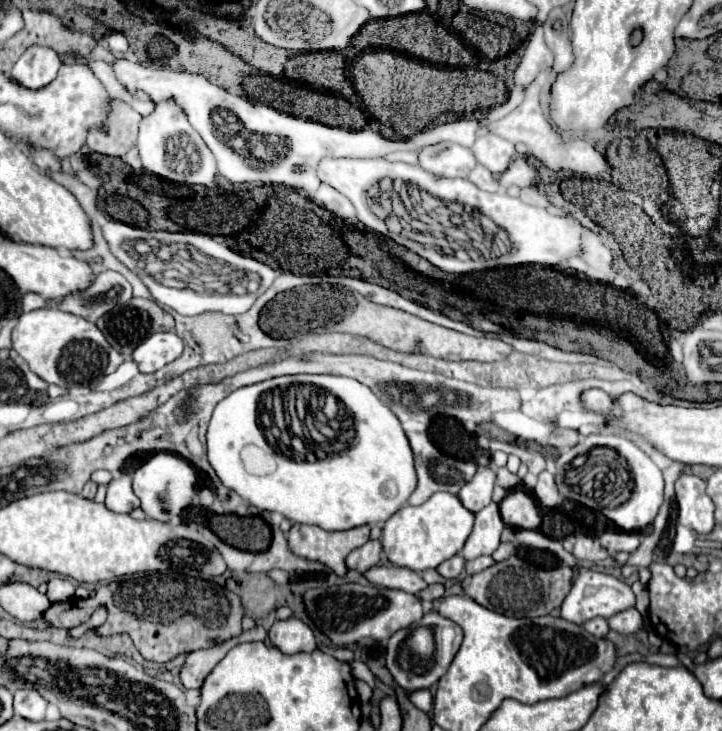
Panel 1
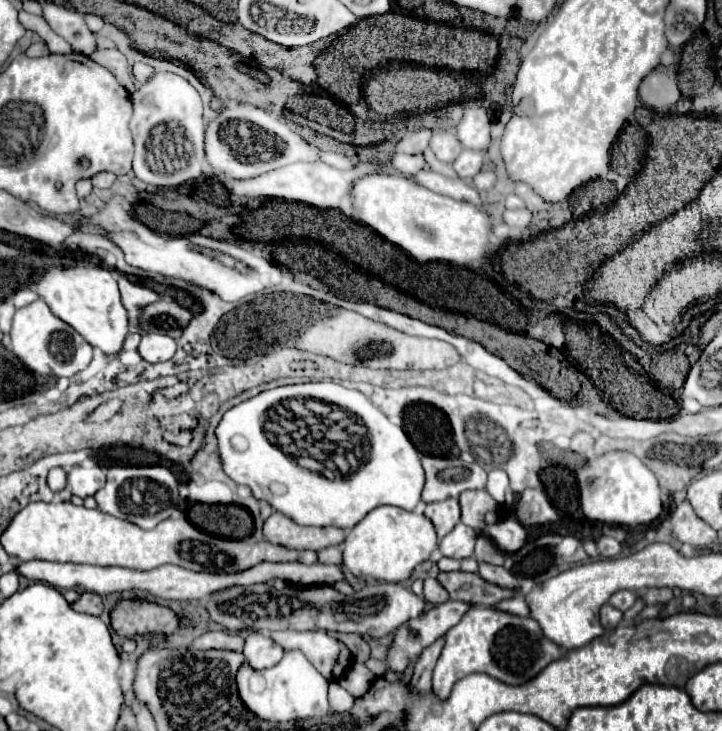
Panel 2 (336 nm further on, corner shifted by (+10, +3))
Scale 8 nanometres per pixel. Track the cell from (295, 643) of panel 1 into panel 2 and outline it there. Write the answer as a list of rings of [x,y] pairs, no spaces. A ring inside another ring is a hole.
[[[250,633],[246,637],[244,655],[246,655],[246,661],[254,669],[268,669],[268,667],[274,667],[282,659],[284,649],[276,641],[272,641],[272,637],[268,635]]]

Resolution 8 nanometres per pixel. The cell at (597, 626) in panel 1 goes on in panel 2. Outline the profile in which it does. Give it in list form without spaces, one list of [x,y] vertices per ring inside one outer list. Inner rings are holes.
[[[516,595],[508,601],[502,601],[500,605],[496,605],[498,609],[502,611],[508,611],[508,613],[514,613],[514,615],[520,615],[520,617],[526,617],[530,613],[530,605],[526,603],[526,599],[522,595]]]

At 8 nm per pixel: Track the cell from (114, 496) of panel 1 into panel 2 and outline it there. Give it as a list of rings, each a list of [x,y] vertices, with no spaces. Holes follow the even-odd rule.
[[[76,465],[68,469],[68,485],[72,489],[72,495],[78,497],[90,497],[96,495],[104,485],[106,485],[106,473],[102,467],[82,467]]]

